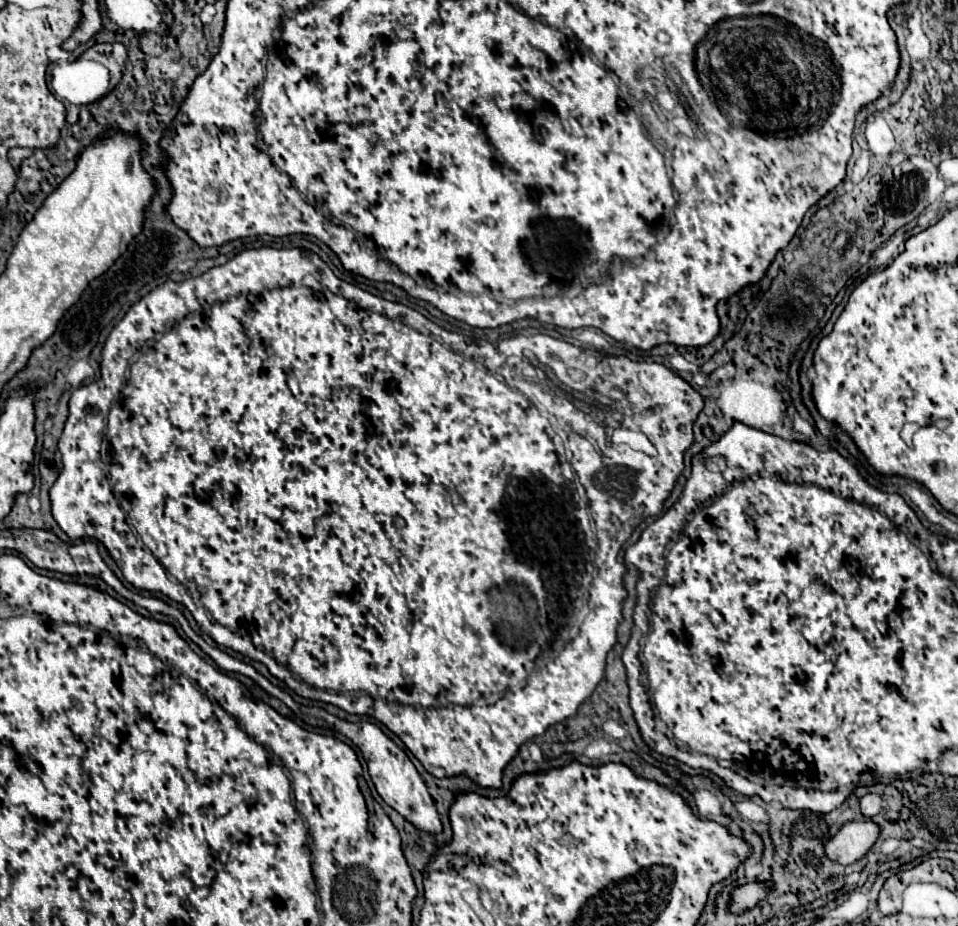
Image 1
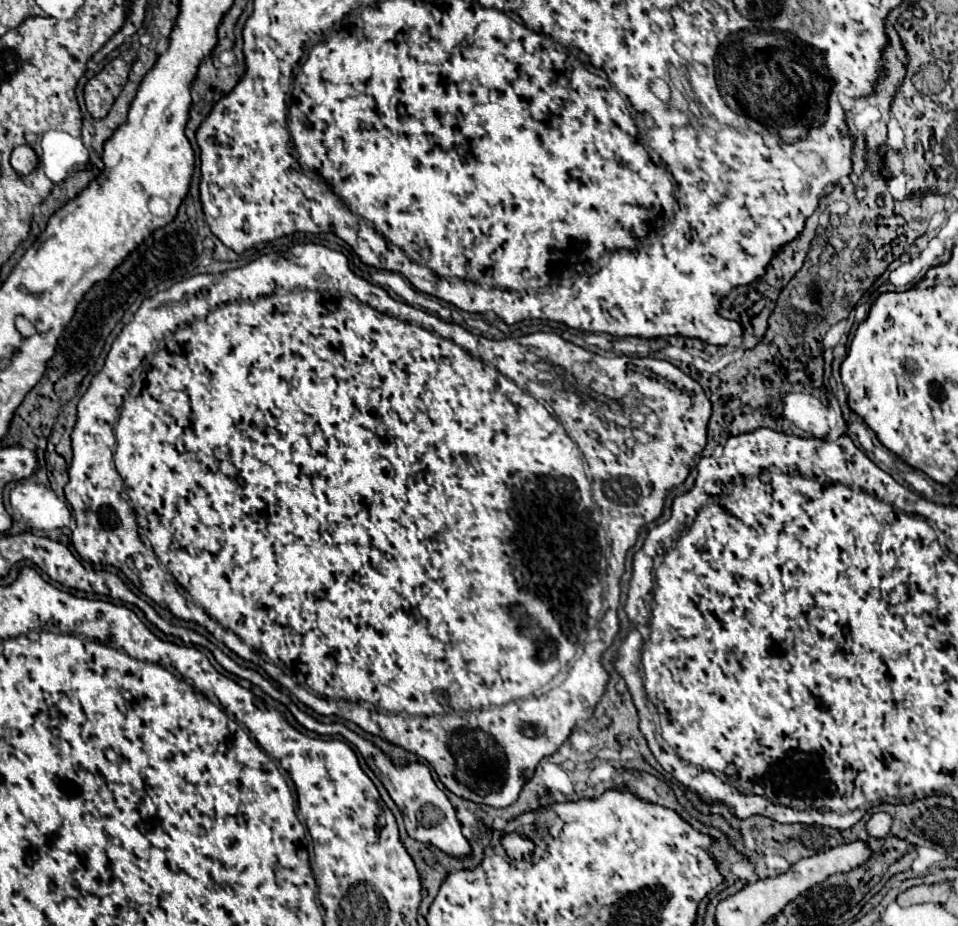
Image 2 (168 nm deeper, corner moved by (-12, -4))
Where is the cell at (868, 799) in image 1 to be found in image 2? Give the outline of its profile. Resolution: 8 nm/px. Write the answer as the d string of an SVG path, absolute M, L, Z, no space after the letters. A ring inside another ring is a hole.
M874 813L870 817L870 821L866 823L866 831L868 831L870 837L884 839L890 833L890 825L892 825L892 817L890 815L886 815L886 813Z

